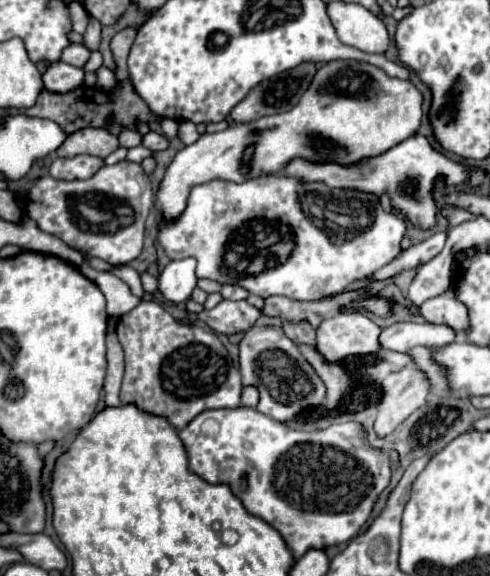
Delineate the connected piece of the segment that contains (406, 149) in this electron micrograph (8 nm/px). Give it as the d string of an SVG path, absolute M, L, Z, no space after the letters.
M413 135L411 139L405 139L403 143L395 145L391 151L387 151L379 157L373 157L373 159L365 159L351 167L341 167L335 163L307 163L305 159L293 159L285 167L283 175L301 177L305 181L321 181L329 187L339 187L339 189L341 187L359 189L359 191L367 191L367 193L375 193L375 195L383 195L387 191L391 195L393 207L399 209L407 217L407 221L411 221L423 229L431 229L439 215L439 209L431 199L431 189L433 189L435 177L443 175L447 187L455 187L455 185L467 181L465 167L447 159L441 151L435 151L429 145L429 141L421 135Z

